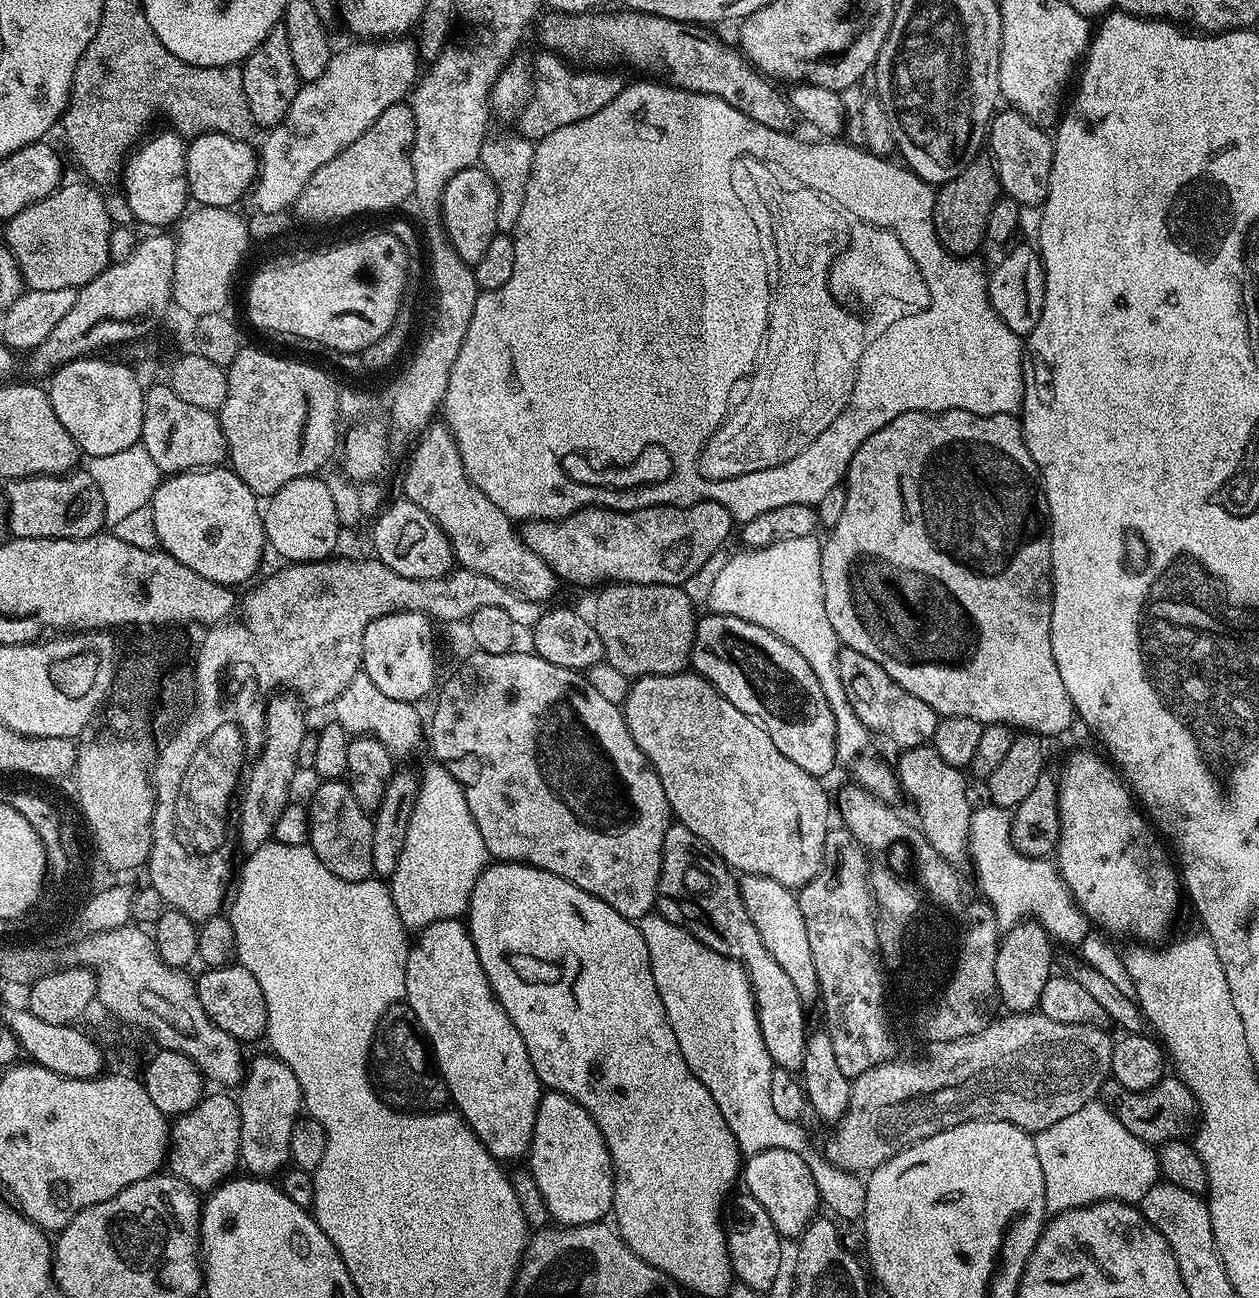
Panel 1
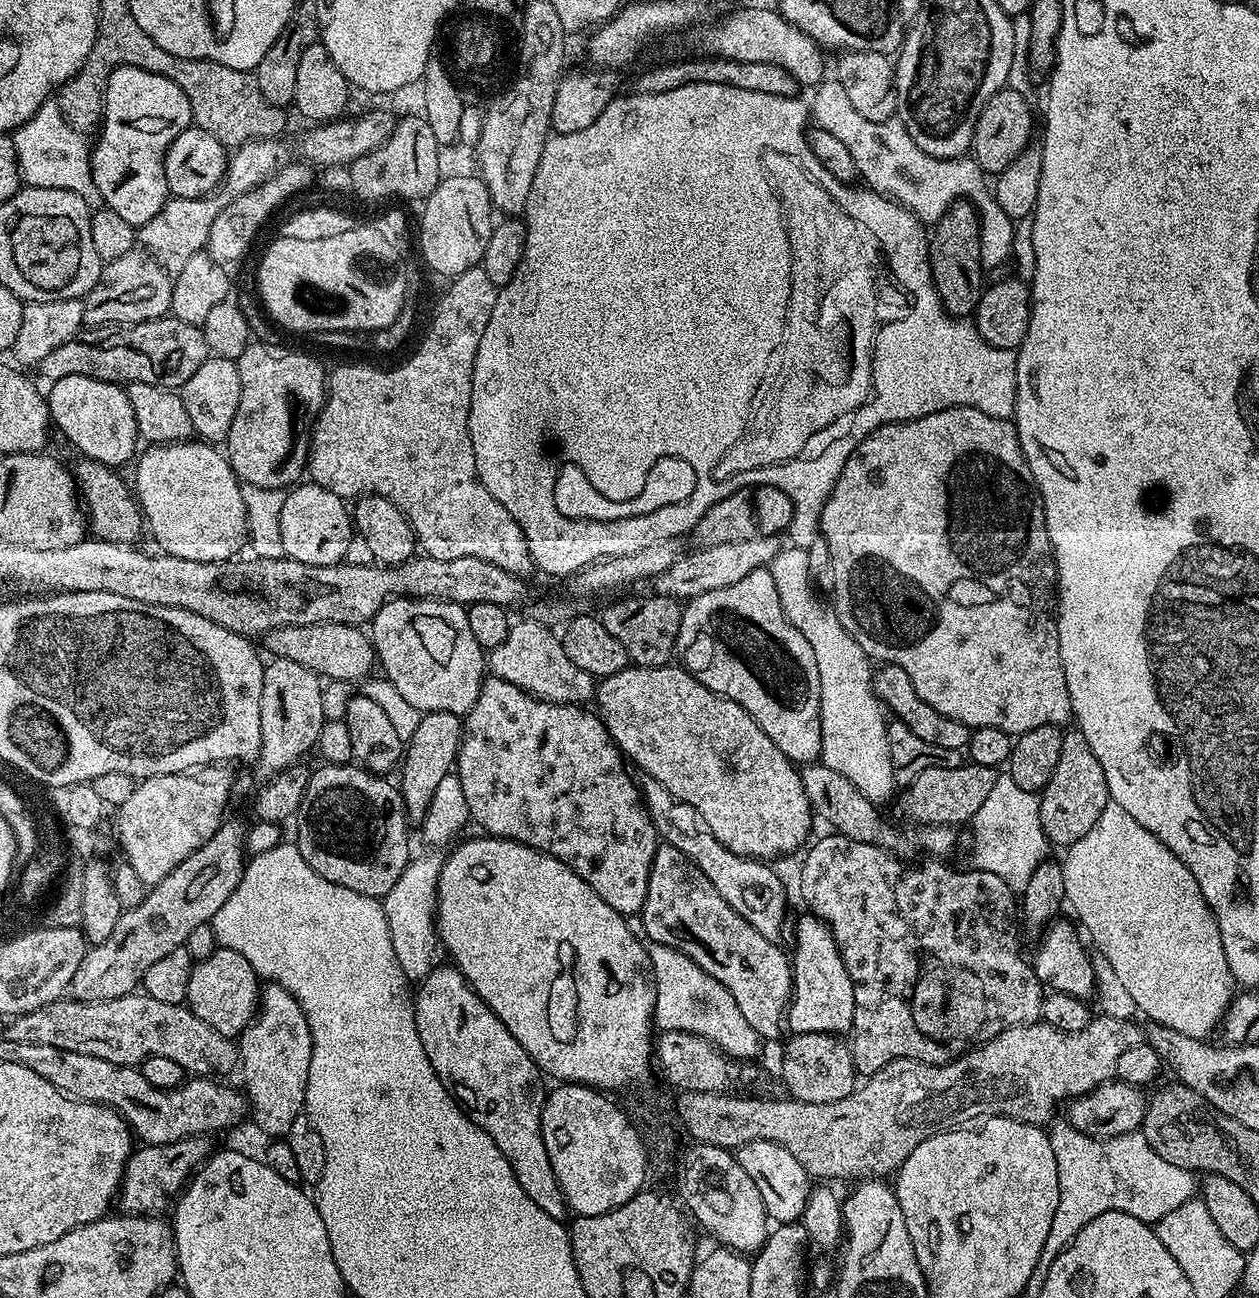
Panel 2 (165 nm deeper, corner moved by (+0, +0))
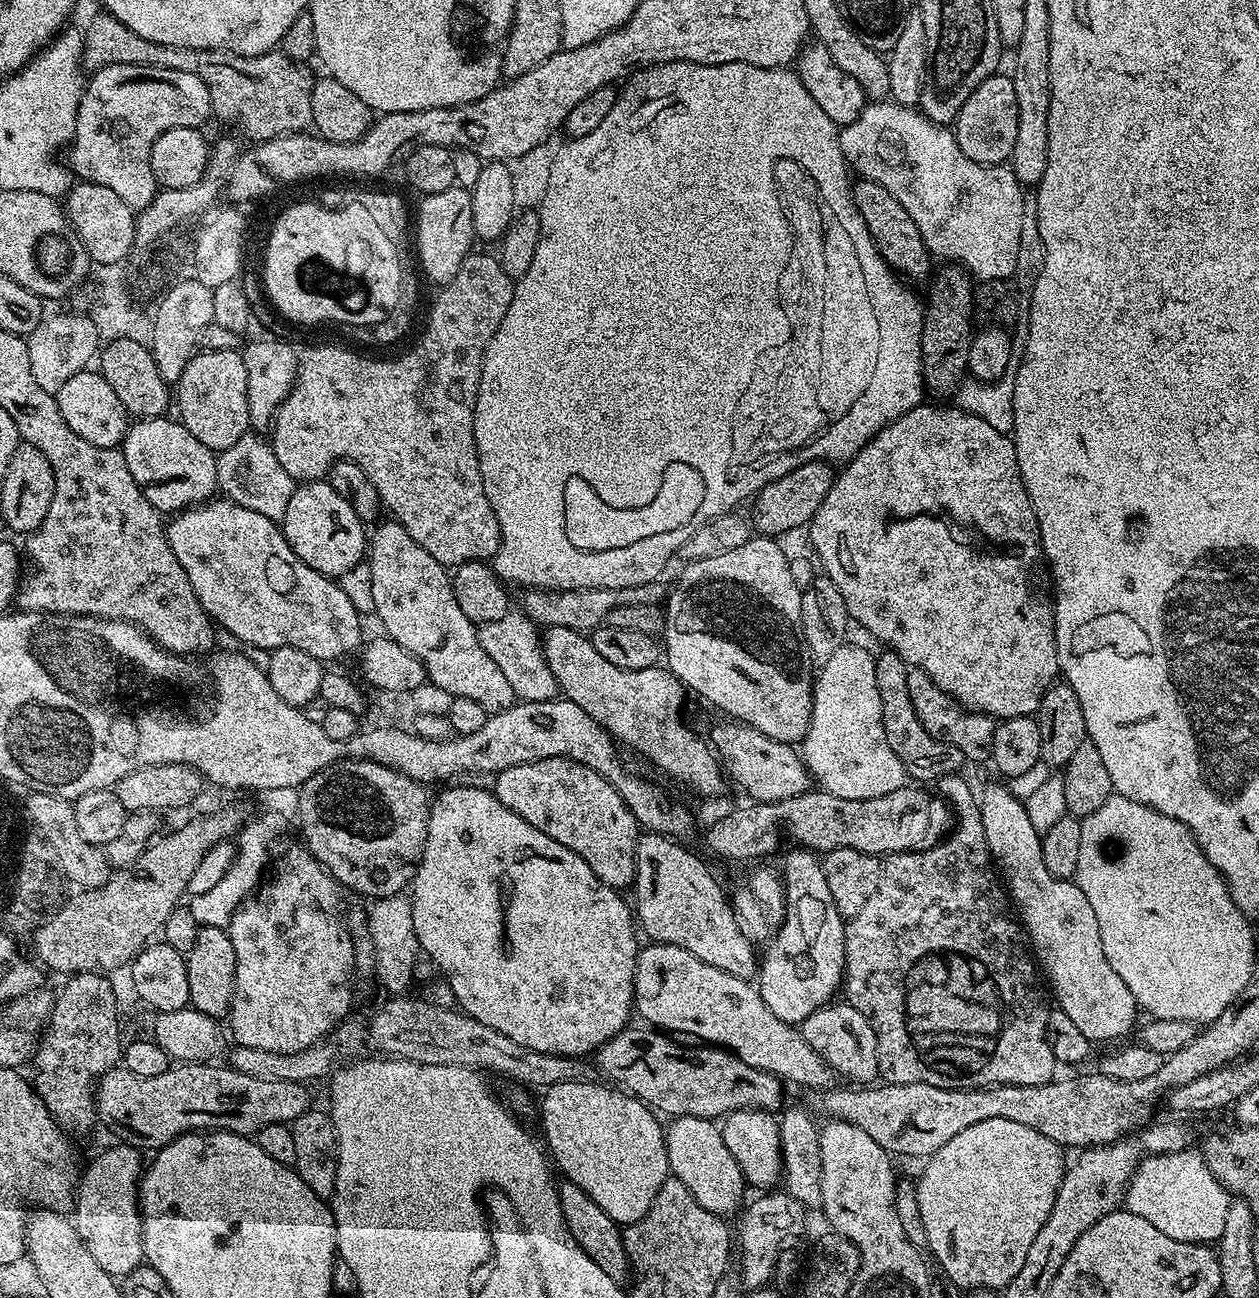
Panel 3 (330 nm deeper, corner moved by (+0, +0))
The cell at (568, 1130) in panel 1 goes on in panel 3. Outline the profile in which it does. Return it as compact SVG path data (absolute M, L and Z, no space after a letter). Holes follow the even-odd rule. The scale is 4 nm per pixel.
M562 1082L543 1089L544 1101L540 1104L540 1120L544 1123L542 1140L555 1167L564 1171L563 1179L577 1184L591 1200L598 1202L615 1224L627 1226L647 1214L662 1182L669 1179L664 1141L666 1128L656 1121L657 1113L638 1097L616 1086L607 1088L603 1083Z

